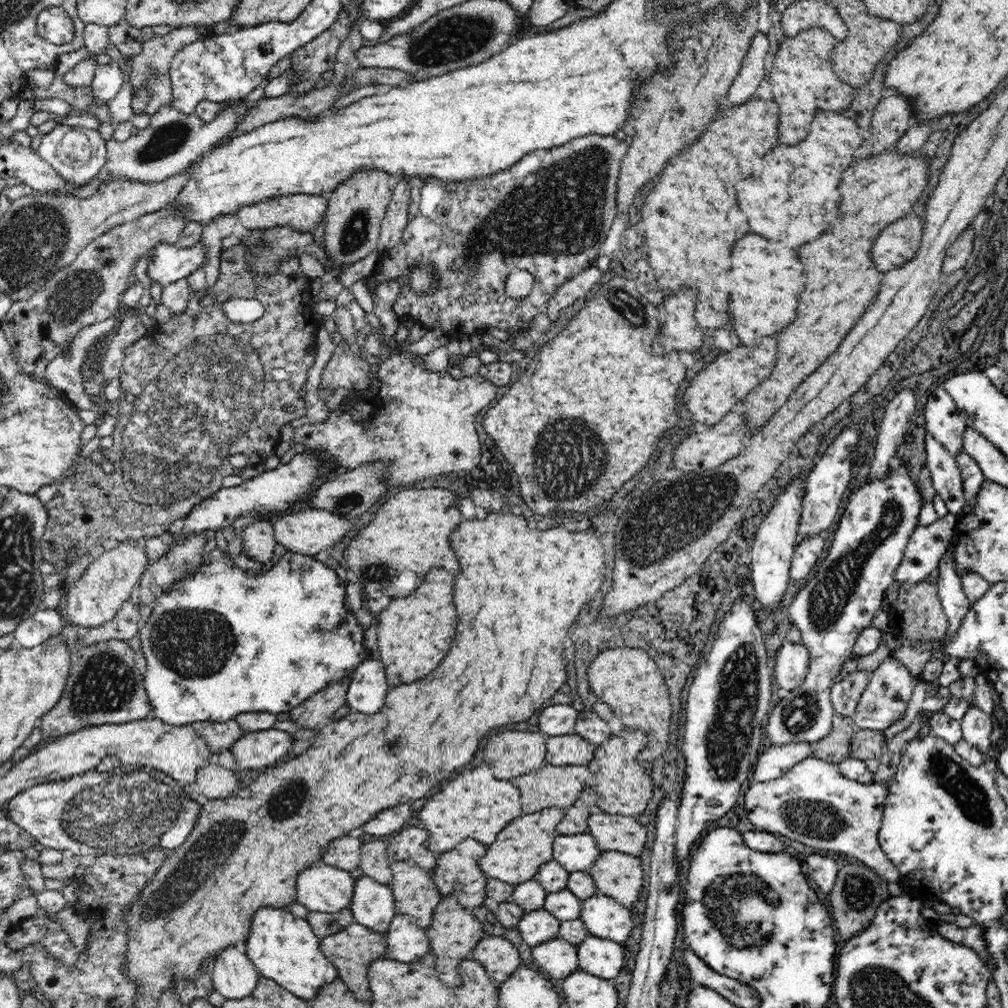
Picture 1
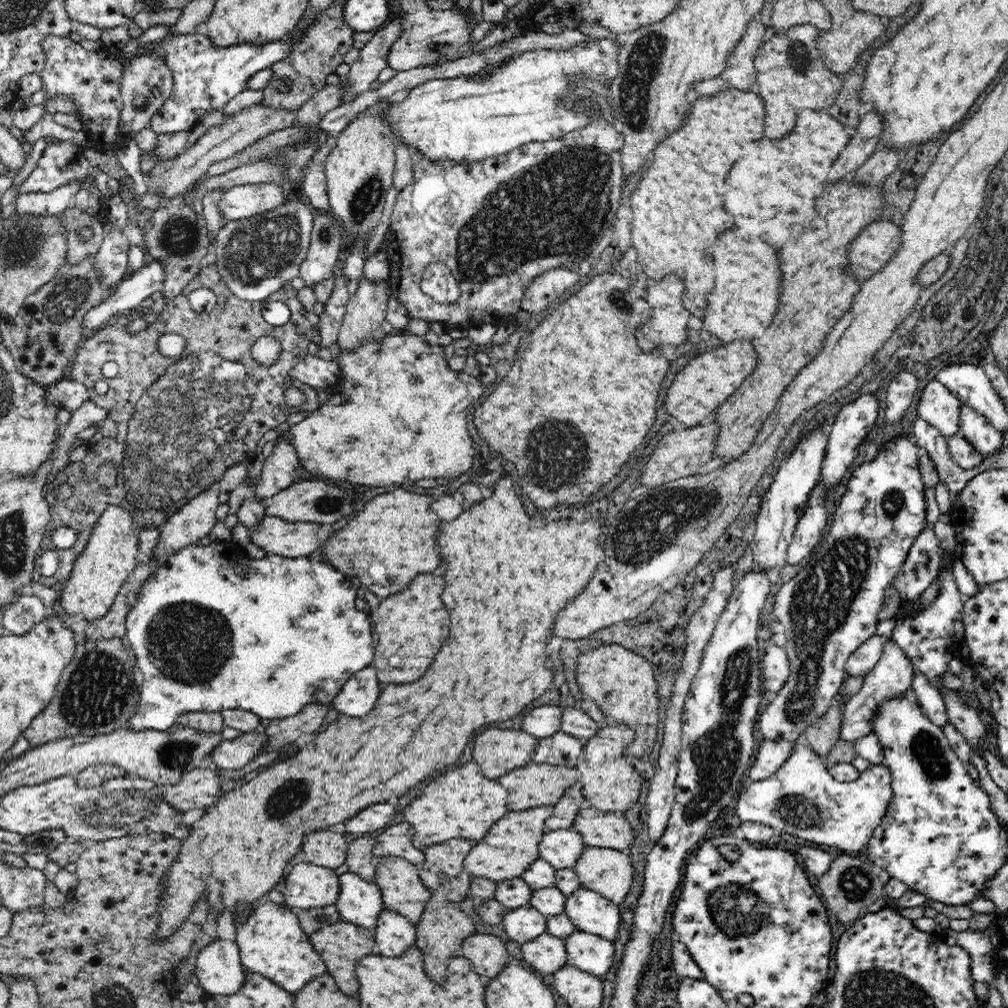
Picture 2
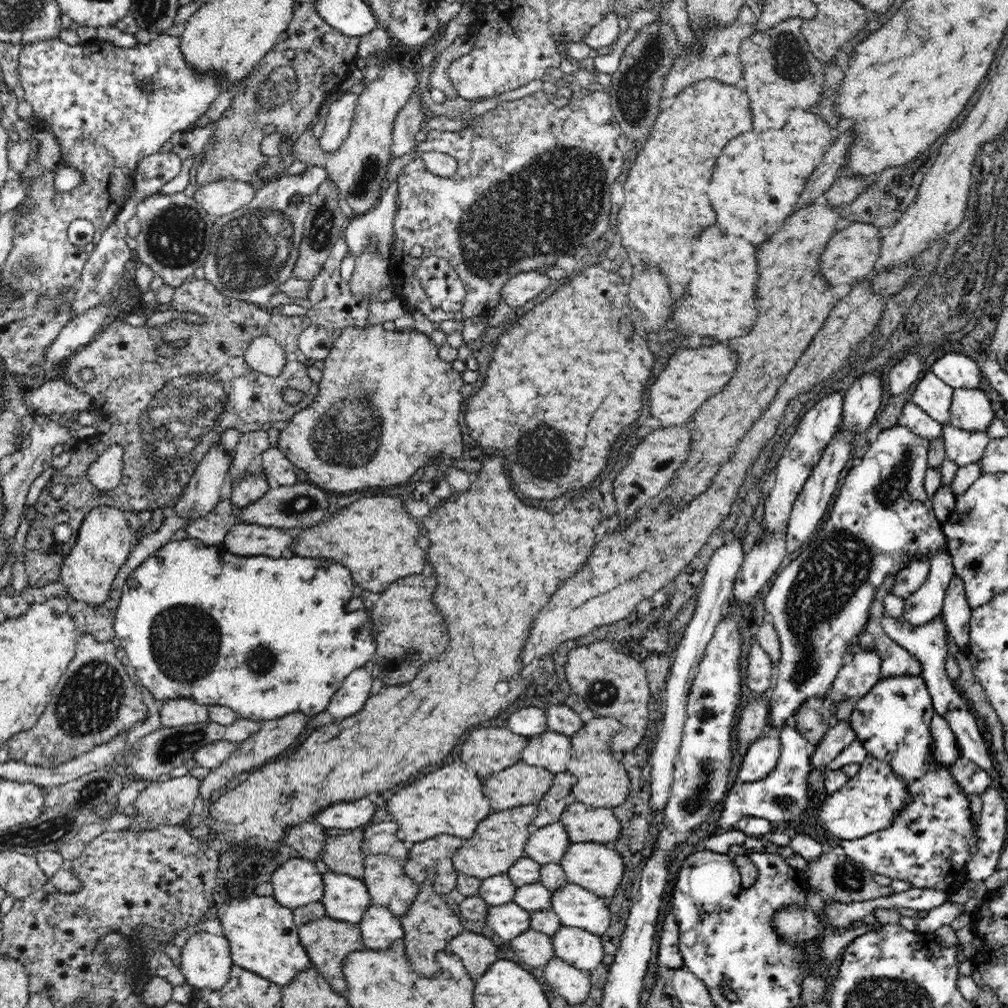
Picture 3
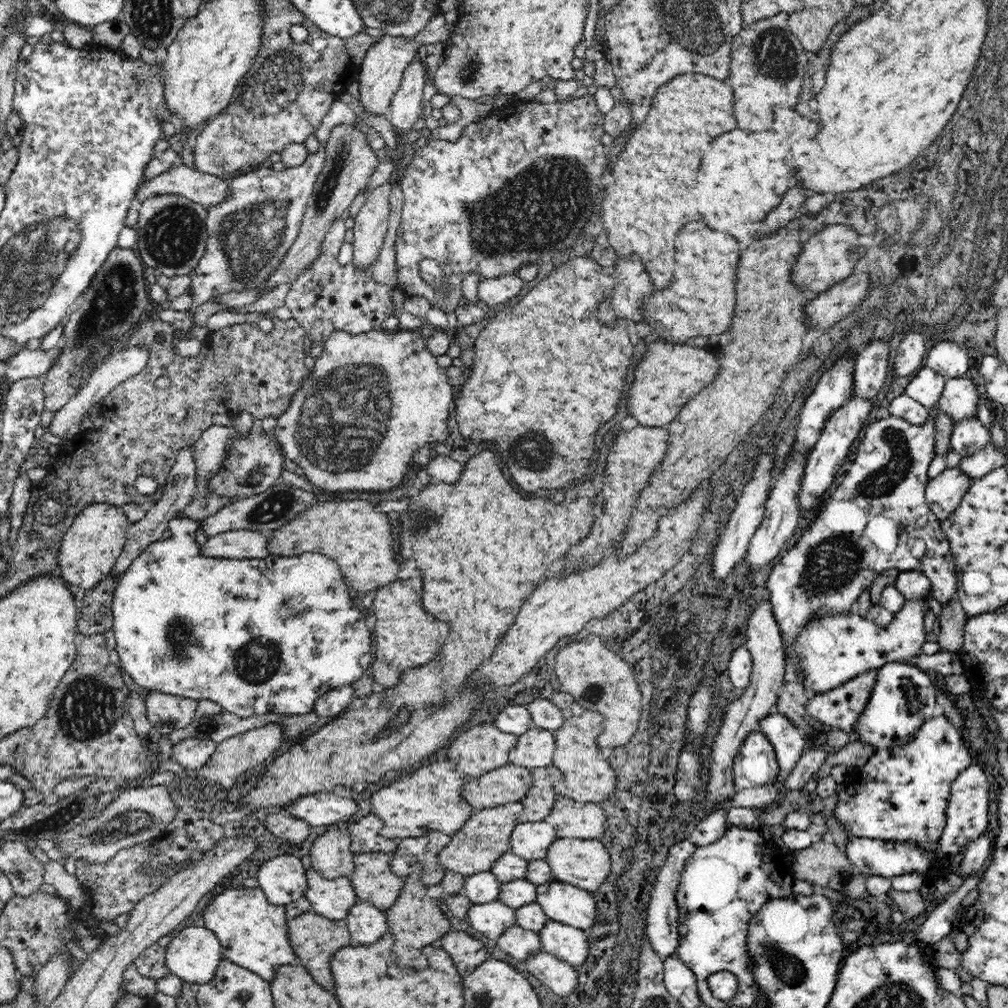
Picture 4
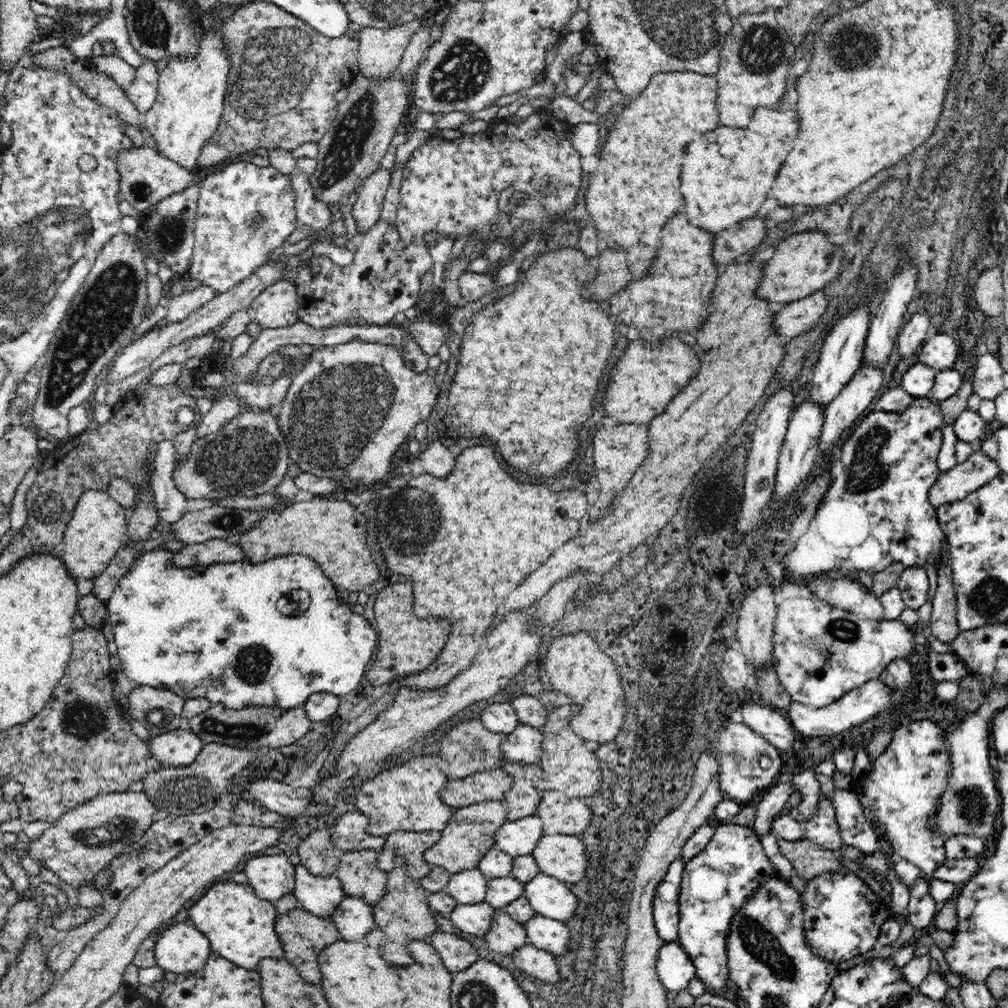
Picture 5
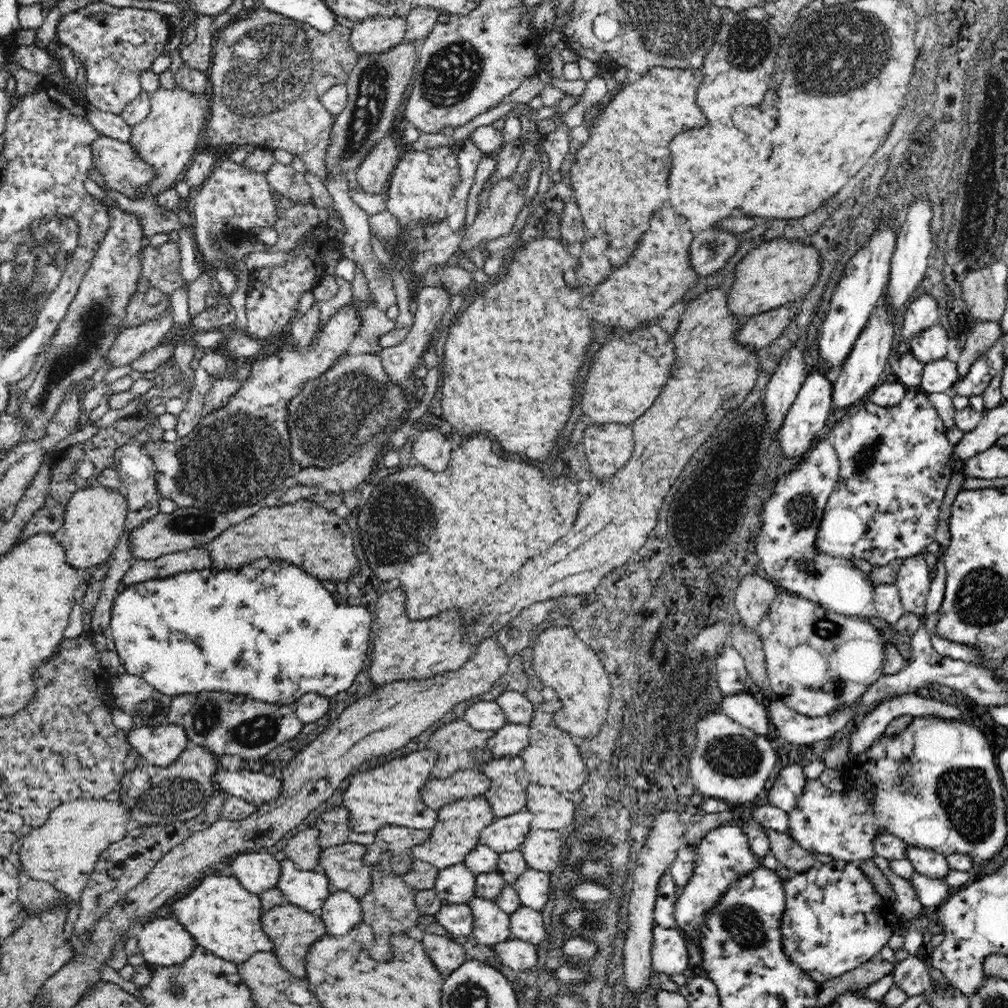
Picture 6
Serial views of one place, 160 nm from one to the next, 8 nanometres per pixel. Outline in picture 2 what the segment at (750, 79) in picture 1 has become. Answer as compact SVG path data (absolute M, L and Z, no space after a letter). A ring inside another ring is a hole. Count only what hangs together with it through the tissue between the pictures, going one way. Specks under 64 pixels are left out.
M758 18L750 20L746 26L746 34L742 36L736 47L726 58L726 68L720 76L696 82L692 86L693 92L703 95L712 95L724 88L746 90L756 82L756 67L754 67L754 54L760 44L770 34Z

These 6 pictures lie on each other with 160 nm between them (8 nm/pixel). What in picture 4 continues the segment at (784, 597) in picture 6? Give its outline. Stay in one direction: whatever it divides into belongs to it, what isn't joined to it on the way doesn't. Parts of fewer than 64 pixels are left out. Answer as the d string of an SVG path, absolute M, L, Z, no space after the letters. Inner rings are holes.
M932 590L923 597L907 600L905 605L894 613L892 622L881 628L870 618L862 617L851 611L850 614L838 614L838 616L818 616L810 620L806 626L798 630L796 636L796 657L800 659L802 671L802 685L804 690L810 688L816 696L820 693L832 690L850 677L861 675L862 672L878 670L891 662L906 662L909 658L921 653L922 644L926 642L926 623L924 616L928 610L928 598L932 596Z

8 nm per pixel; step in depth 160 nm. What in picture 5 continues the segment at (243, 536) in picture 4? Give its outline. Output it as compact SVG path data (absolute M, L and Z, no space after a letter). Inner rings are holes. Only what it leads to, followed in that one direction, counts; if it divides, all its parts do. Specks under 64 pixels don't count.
M210 539L200 544L186 545L175 552L172 563L178 567L238 562L244 559L244 549L227 539Z

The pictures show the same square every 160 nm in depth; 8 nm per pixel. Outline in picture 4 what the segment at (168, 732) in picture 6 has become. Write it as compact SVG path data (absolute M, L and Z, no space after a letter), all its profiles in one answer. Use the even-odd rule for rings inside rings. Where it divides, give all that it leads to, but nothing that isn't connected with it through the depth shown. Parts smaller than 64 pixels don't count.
M182 736L180 742L176 742L170 759L186 768L197 770L203 768L213 758L216 752L217 742L208 738L192 739Z

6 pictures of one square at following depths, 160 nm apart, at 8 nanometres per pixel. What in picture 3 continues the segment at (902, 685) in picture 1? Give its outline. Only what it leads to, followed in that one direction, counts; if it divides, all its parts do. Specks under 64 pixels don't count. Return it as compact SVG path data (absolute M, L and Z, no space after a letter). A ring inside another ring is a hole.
M870 617L868 620L865 634L869 640L873 639L873 644L881 656L879 680L890 678L890 676L919 676L921 674L921 664L917 658L892 640L880 623L874 621L874 618ZM851 720L835 721L824 739L812 748L811 769L816 770L834 761L834 758L848 749L857 740L856 732L852 729Z

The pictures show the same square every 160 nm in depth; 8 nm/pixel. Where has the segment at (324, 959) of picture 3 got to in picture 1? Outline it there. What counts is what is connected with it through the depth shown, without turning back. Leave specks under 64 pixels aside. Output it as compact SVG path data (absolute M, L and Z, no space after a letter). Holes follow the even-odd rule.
M356 922L349 924L342 932L320 939L321 951L338 969L339 979L354 992L358 1000L370 1000L372 992L368 986L366 970L372 962L387 958L386 933L379 933Z

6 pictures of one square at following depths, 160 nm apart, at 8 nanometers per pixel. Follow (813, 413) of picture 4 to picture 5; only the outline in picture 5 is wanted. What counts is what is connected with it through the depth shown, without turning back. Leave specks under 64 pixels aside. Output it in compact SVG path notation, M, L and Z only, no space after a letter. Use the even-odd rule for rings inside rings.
M863 305L852 310L850 314L840 319L840 322L834 324L832 330L825 332L826 338L820 351L819 359L815 364L816 369L810 382L810 400L820 408L826 408L830 400L842 392L850 380L853 380L854 374L861 368L863 362L863 352L865 340L869 329L870 319L868 319L870 309Z

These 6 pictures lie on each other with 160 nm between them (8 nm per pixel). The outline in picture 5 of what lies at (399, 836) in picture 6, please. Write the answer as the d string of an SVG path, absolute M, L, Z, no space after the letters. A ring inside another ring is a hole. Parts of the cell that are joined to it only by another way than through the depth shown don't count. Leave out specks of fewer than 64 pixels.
M396 831L385 836L386 844L379 852L378 868L390 872L396 866L396 856L404 860L406 874L416 880L430 874L431 865L426 862L425 852L440 840L438 831L406 832Z

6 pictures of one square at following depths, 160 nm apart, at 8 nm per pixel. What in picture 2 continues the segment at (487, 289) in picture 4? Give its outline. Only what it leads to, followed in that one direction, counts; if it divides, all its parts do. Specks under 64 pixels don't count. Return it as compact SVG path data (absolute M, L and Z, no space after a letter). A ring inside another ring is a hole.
M559 268L536 276L522 298L522 310L541 312L549 310L550 305L562 301L564 294L575 288L581 276L572 269Z

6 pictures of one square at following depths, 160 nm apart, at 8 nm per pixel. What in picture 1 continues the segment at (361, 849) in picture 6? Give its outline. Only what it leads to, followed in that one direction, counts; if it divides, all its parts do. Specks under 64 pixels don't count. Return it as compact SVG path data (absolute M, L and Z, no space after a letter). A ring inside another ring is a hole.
M403 858L390 864L390 870L392 871L392 881L388 886L392 889L397 912L408 915L416 925L421 926L423 929L428 928L430 922L432 922L434 908L443 898L431 874L420 868L414 860Z

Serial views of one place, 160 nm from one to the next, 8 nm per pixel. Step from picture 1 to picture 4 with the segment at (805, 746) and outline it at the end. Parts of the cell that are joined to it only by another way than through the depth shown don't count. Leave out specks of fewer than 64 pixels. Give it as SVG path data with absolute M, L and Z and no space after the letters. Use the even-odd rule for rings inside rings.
M752 732L743 741L733 772L736 790L774 784L780 768L773 745L762 732Z

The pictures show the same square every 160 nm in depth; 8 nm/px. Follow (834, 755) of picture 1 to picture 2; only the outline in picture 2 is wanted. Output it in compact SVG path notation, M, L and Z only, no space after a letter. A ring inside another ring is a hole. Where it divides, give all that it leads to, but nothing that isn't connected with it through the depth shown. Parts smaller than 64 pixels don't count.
M831 705L829 710L805 732L811 749L822 759L834 748L840 739L843 712L840 707Z

